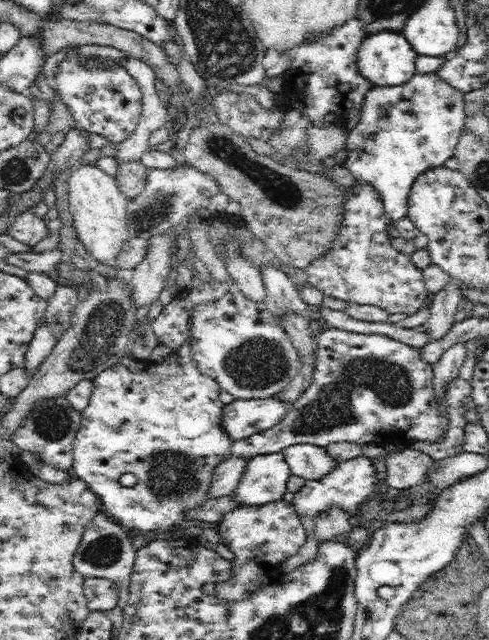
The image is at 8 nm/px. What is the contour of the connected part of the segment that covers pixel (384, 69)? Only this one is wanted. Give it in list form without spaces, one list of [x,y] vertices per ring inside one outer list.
[[[381,31],[366,34],[359,42],[356,57],[357,73],[371,86],[393,86],[407,82],[415,74],[415,59],[418,55],[413,51],[402,31]]]

